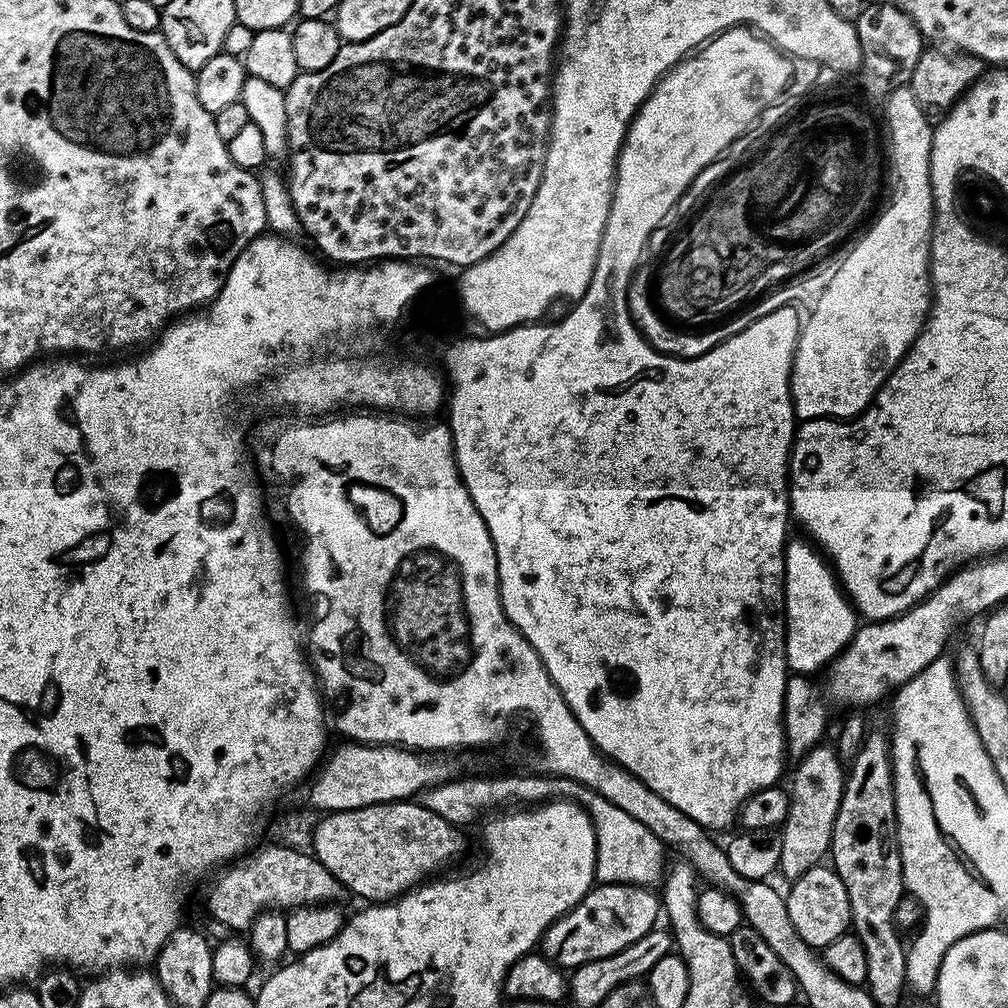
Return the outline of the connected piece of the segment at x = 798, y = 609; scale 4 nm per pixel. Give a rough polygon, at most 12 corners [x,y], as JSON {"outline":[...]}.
{"outline":[[815,543],[784,549],[784,659],[827,669],[858,613]]}

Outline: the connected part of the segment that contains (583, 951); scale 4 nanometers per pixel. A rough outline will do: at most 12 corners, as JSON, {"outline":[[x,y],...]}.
{"outline":[[597,883],[544,932],[565,970],[610,958],[657,927],[642,884]]}

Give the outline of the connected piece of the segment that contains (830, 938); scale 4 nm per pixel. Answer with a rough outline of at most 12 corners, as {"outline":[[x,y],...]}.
{"outline":[[835,868],[791,881],[794,930],[823,950],[849,931],[850,898]]}

